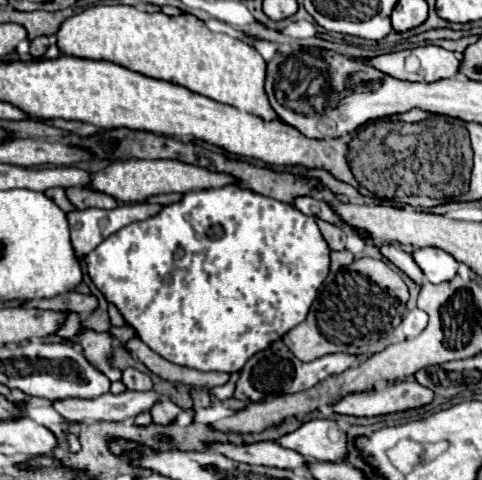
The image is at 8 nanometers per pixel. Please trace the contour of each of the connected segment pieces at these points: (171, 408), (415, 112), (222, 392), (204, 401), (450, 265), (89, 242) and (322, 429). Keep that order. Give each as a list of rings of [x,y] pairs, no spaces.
[[[169,398],[157,402],[153,408],[151,408],[151,416],[153,416],[153,422],[155,424],[171,424],[177,420],[177,416],[181,414],[181,408],[171,402]]]
[[[413,108],[413,110],[409,110],[409,112],[403,112],[403,114],[393,116],[393,120],[399,120],[399,122],[421,122],[421,120],[425,120],[427,116],[429,116],[427,112],[419,110],[419,108]]]
[[[234,372],[231,374],[229,381],[223,385],[210,389],[210,394],[219,400],[226,400],[231,398],[234,394],[235,385],[239,378],[239,372]]]
[[[193,390],[193,410],[199,410],[199,408],[207,408],[211,406],[211,396],[209,396],[209,390]]]
[[[415,248],[411,256],[417,262],[417,266],[423,270],[427,280],[433,284],[451,280],[459,268],[459,262],[451,254],[439,248]]]
[[[123,204],[113,210],[87,208],[69,212],[67,222],[71,228],[71,246],[75,248],[75,256],[79,256],[79,260],[87,258],[87,254],[107,236],[131,222],[159,214],[161,208],[161,204]]]
[[[311,420],[299,430],[283,436],[281,446],[297,450],[307,460],[343,462],[349,456],[347,434],[335,420]]]

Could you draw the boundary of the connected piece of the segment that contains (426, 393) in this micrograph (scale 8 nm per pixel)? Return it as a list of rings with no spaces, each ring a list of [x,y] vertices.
[[[403,380],[383,390],[351,394],[341,402],[337,402],[333,410],[339,414],[371,418],[371,416],[383,416],[383,414],[395,414],[411,408],[421,408],[425,404],[431,404],[433,398],[435,394],[431,392],[431,388],[423,388],[415,380]]]

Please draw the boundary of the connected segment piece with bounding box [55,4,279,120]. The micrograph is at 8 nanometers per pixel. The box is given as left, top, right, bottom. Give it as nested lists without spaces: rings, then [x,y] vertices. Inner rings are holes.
[[[97,4],[69,16],[55,36],[61,54],[113,62],[143,76],[185,86],[191,92],[255,114],[263,120],[279,120],[267,100],[267,62],[261,54],[243,40],[211,32],[205,22],[193,14],[165,16],[163,12],[139,12],[137,8],[123,4]]]

